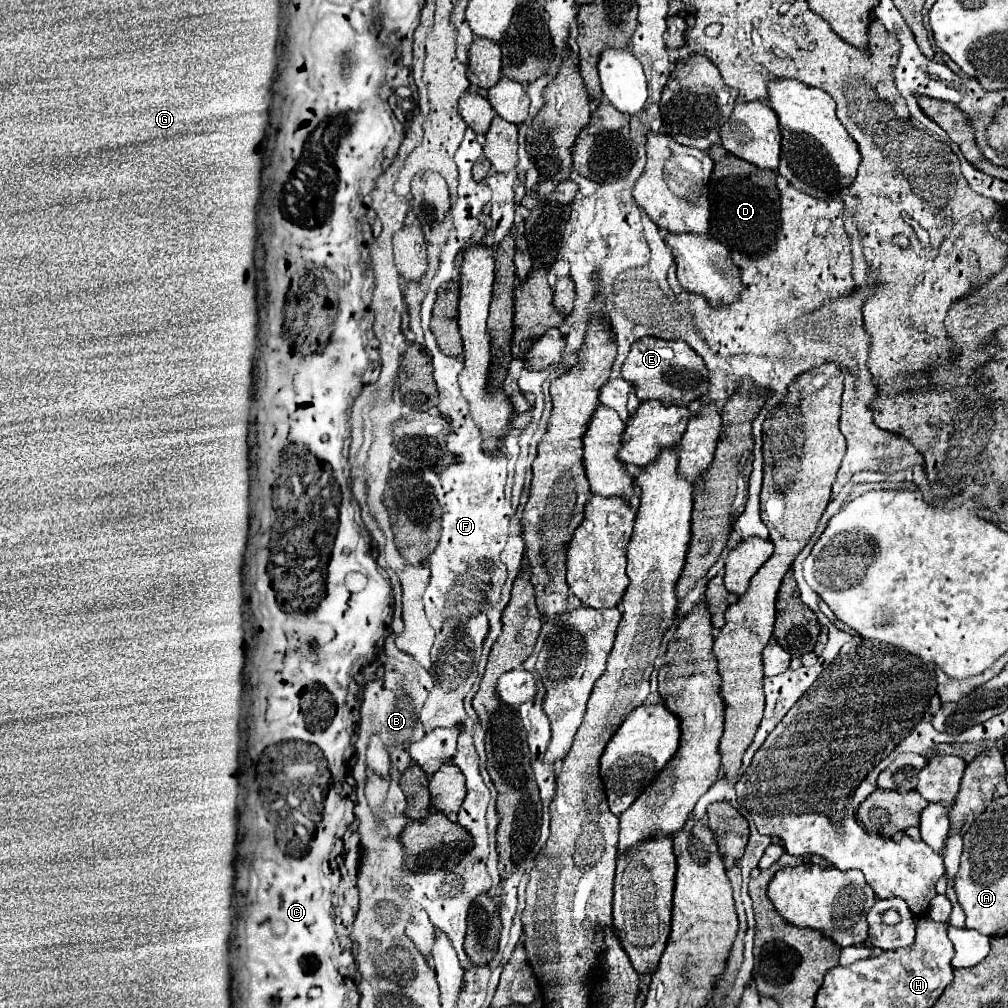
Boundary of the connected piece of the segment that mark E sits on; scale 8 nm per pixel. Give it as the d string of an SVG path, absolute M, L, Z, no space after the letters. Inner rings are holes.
M655 337L637 339L621 367L621 377L635 387L635 395L641 401L657 399L663 405L687 405L707 393L707 369L699 355L691 351L683 341L665 341Z

